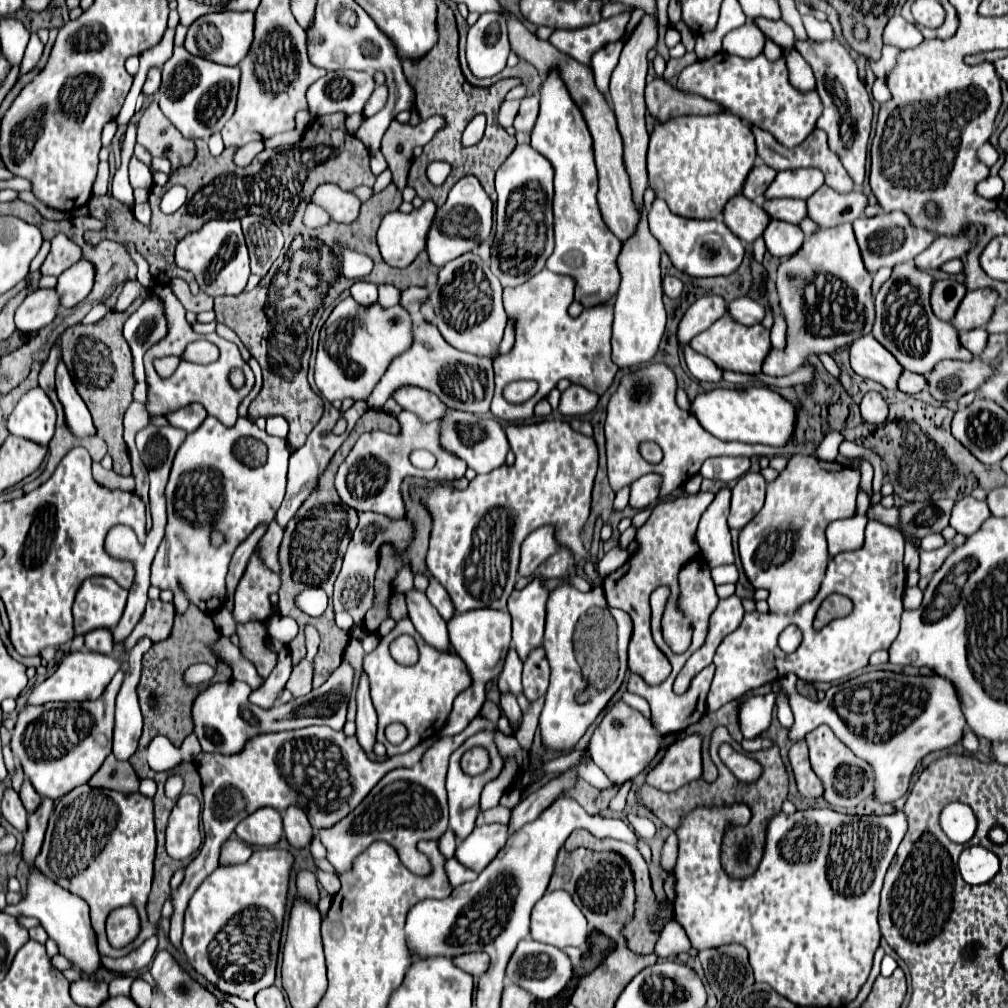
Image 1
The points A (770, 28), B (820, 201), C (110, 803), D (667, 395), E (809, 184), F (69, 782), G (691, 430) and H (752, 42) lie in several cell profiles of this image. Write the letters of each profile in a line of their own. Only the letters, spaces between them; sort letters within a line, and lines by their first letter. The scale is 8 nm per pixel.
A
B
C
D G
E
F
H

